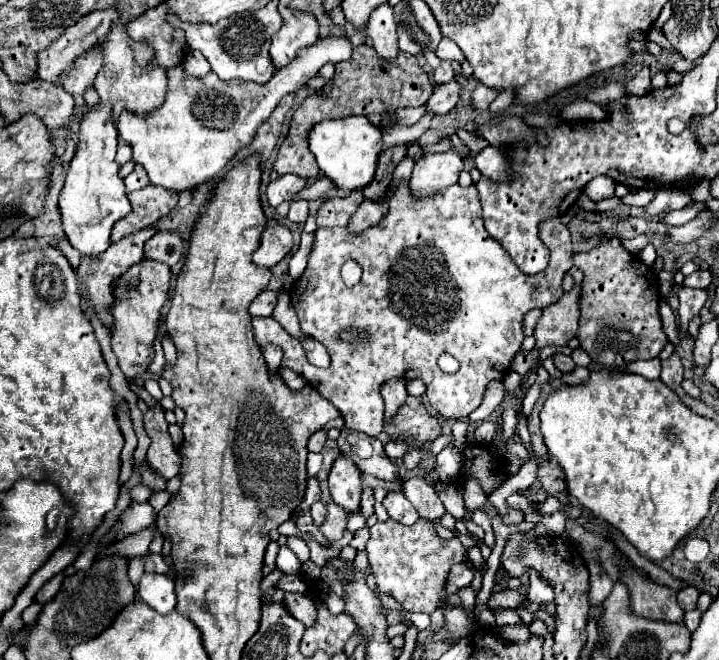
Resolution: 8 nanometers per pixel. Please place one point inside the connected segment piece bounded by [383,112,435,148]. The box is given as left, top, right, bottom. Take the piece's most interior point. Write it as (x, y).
(394, 135)

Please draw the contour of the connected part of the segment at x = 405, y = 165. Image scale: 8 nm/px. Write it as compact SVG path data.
M405 156L399 164L397 164L397 168L395 168L395 172L393 172L393 182L397 182L397 180L407 180L409 176L411 176L411 170L413 170L413 158L409 158L409 156Z

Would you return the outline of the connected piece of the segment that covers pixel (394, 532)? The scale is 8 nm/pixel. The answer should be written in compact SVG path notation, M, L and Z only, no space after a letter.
M389 518L385 522L377 522L369 530L371 536L365 550L379 590L393 596L407 612L437 610L437 604L445 600L445 578L451 566L465 558L465 548L459 538L439 538L433 522L427 520L417 520L413 526L403 526Z

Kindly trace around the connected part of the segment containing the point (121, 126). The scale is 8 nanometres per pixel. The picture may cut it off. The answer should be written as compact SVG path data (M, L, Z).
M347 36L319 38L309 48L297 52L297 60L277 70L267 84L253 84L243 80L219 80L215 72L203 78L185 76L183 62L177 68L167 70L167 94L157 112L149 116L137 116L123 110L117 120L119 136L133 146L133 162L141 164L155 186L163 186L171 192L183 192L187 188L209 184L219 176L235 154L251 144L257 128L273 112L277 102L297 88L305 86L321 66L349 60L353 52Z

